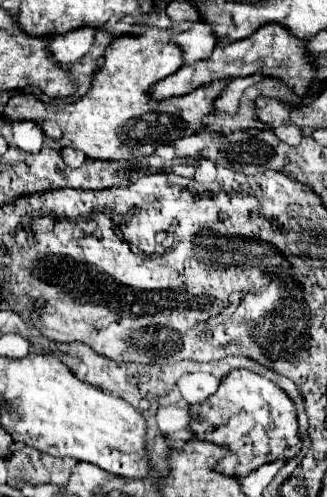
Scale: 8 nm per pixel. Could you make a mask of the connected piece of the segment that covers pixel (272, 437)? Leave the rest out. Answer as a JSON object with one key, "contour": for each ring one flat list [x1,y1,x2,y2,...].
{"contour":[[247,369,227,373,207,401,189,407,189,415,189,429,195,437,227,449,227,455,215,465,215,471,235,479,249,475,265,463,291,459,301,451,293,401,275,383]]}

